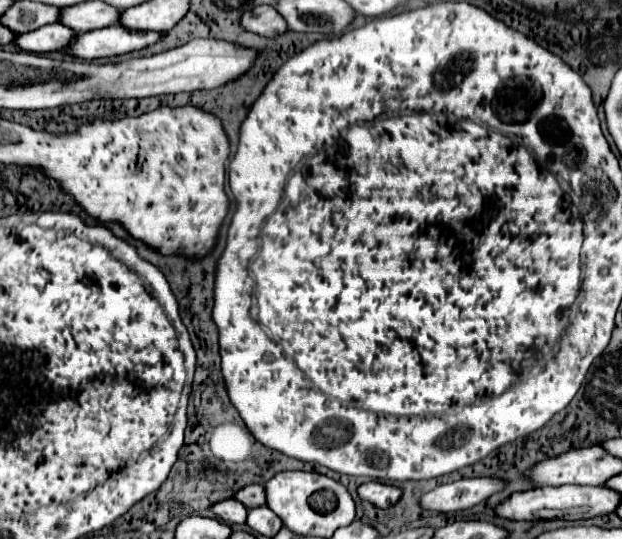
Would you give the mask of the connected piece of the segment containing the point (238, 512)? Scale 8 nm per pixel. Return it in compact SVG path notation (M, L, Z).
M225 499L225 501L217 501L209 507L209 511L225 521L225 523L245 523L247 517L247 509L243 503L239 503L237 499Z

